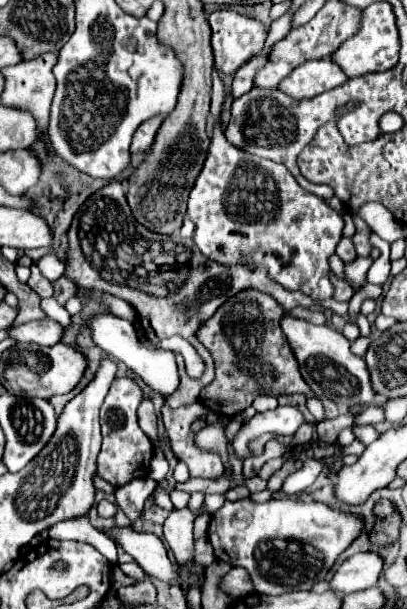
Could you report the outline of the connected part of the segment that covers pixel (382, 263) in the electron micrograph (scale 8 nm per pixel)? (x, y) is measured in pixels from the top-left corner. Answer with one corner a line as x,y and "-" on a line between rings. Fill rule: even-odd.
372,233
370,242
381,249
381,255
379,255
379,259
373,261
371,269
367,271
367,283
385,285
385,281
389,279
389,269
391,269
391,265
389,265
389,243
378,237
375,233

